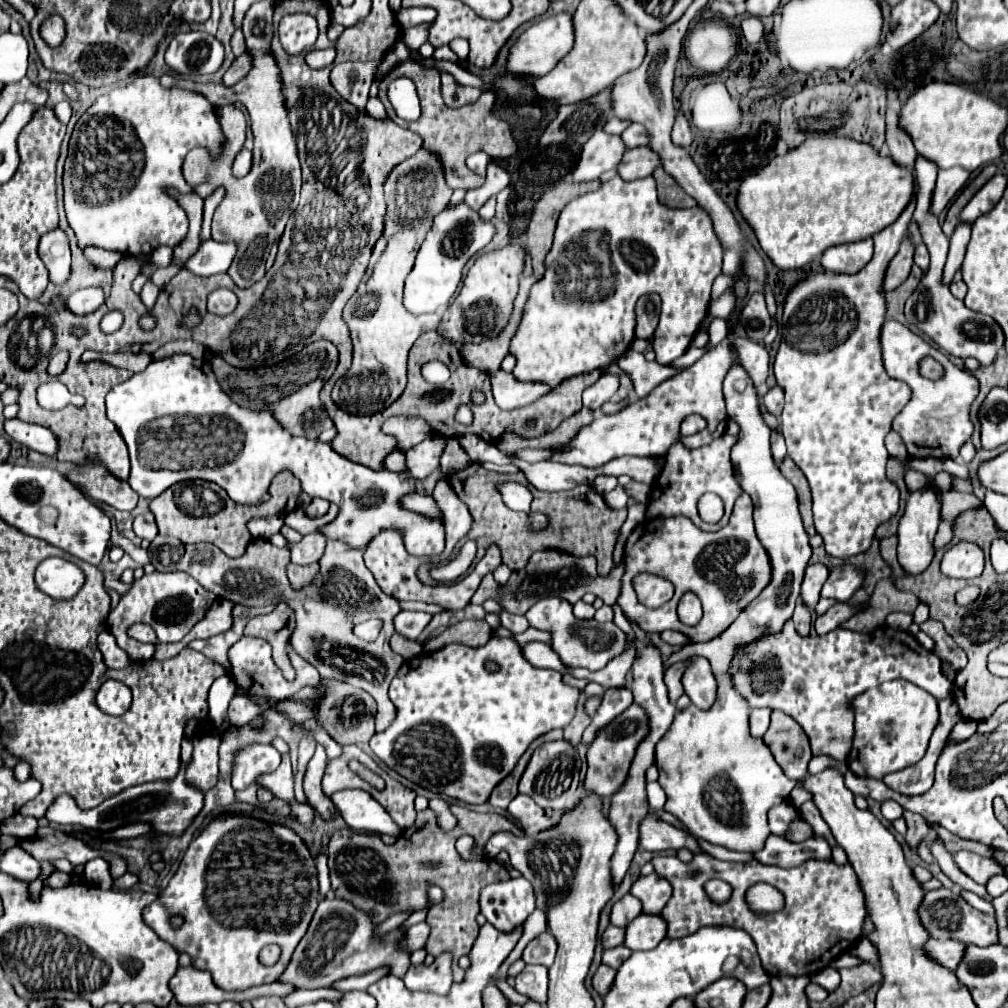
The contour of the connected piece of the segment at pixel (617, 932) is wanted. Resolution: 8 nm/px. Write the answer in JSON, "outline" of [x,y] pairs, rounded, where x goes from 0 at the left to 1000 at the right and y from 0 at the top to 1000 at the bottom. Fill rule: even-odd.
{"outline":[[[604,918],[604,920],[600,922],[598,930],[596,930],[596,936],[598,936],[600,941],[616,938],[616,936],[618,936],[618,920],[608,920],[608,918]]]}

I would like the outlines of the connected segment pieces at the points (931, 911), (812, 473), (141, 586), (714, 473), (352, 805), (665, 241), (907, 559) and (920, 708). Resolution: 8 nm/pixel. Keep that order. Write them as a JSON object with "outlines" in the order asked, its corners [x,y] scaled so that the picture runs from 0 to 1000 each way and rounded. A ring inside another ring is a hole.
{"outlines":[[[[926,882],[920,884],[912,898],[912,914],[926,932],[949,932],[953,936],[983,938],[989,936],[989,916],[983,908],[965,902],[949,884]]],[[[908,195],[902,199],[902,203],[896,207],[896,211],[892,213],[892,217],[888,221],[884,221],[882,225],[878,225],[876,229],[868,231],[866,233],[866,241],[868,241],[868,253],[866,257],[858,263],[856,269],[848,271],[848,273],[820,273],[820,271],[809,271],[809,273],[803,273],[801,277],[797,277],[795,281],[791,281],[781,297],[779,297],[779,305],[777,305],[777,316],[775,316],[775,342],[773,342],[773,348],[771,348],[771,354],[769,354],[769,362],[767,362],[767,370],[769,370],[769,376],[771,376],[771,382],[777,384],[779,388],[779,404],[777,404],[777,410],[773,414],[775,418],[775,428],[777,428],[777,434],[779,434],[779,439],[781,439],[781,451],[789,457],[789,461],[799,469],[801,477],[803,477],[803,483],[805,483],[805,491],[807,491],[807,513],[809,513],[809,523],[811,523],[811,529],[816,533],[816,539],[818,539],[818,547],[826,553],[844,553],[844,551],[850,551],[854,547],[860,547],[864,537],[866,537],[866,529],[868,525],[882,517],[890,505],[892,505],[892,485],[888,479],[884,479],[878,471],[878,459],[880,459],[880,445],[878,445],[878,432],[884,428],[884,418],[886,414],[898,404],[900,396],[904,394],[904,386],[900,380],[896,378],[890,378],[890,376],[884,376],[878,368],[876,368],[876,358],[874,358],[874,352],[872,352],[872,322],[876,322],[876,316],[878,316],[878,297],[874,295],[874,281],[876,281],[876,269],[880,265],[880,261],[888,255],[888,251],[892,249],[892,243],[894,243],[894,237],[900,229],[900,223],[906,215],[906,207],[908,207]]],[[[152,566],[150,570],[142,570],[138,576],[134,576],[130,580],[130,584],[120,592],[118,600],[108,608],[108,612],[106,612],[108,628],[114,632],[116,640],[130,652],[130,656],[148,656],[148,654],[152,654],[154,640],[140,638],[140,636],[128,632],[126,624],[134,618],[146,618],[154,624],[158,638],[180,636],[188,628],[188,624],[201,612],[201,606],[205,604],[209,594],[211,594],[211,590],[207,586],[203,586],[186,568]],[[114,614],[118,614],[118,618],[114,618]],[[122,614],[130,614],[130,618],[122,618]],[[122,630],[126,630],[126,638],[122,638]]],[[[715,432],[713,436],[709,436],[703,441],[697,441],[693,445],[682,445],[676,438],[668,439],[660,451],[660,463],[656,467],[656,471],[650,475],[650,479],[646,481],[646,493],[642,499],[642,515],[660,515],[660,513],[670,513],[670,511],[680,511],[684,513],[693,525],[699,527],[711,527],[713,523],[717,523],[723,517],[725,505],[729,495],[737,489],[733,477],[729,475],[729,463],[725,459],[725,443],[731,439],[731,432]],[[699,489],[709,489],[715,493],[718,501],[717,515],[709,521],[703,521],[699,517],[695,517],[693,507],[691,507],[691,497],[695,491]]],[[[340,783],[332,787],[332,801],[336,803],[342,816],[352,824],[384,826],[388,830],[398,828],[398,820],[390,816],[384,805],[360,783]]],[[[640,176],[640,178],[632,178],[632,180],[618,180],[618,178],[606,178],[602,182],[598,182],[592,189],[586,189],[582,193],[576,193],[572,197],[568,197],[566,201],[563,201],[553,217],[553,225],[551,225],[551,235],[549,235],[549,243],[541,255],[541,273],[527,285],[525,289],[525,297],[521,301],[521,309],[517,314],[517,320],[507,336],[505,342],[505,350],[513,356],[513,362],[509,366],[509,374],[513,378],[529,378],[529,380],[541,380],[547,386],[553,384],[557,378],[576,372],[576,370],[584,370],[596,364],[602,364],[604,360],[612,358],[614,354],[620,352],[620,348],[624,346],[624,340],[628,340],[630,334],[630,301],[634,297],[634,293],[640,291],[652,291],[656,295],[656,307],[654,312],[654,320],[649,330],[649,349],[650,357],[657,362],[663,362],[670,358],[672,354],[676,354],[680,350],[680,346],[684,344],[688,332],[691,330],[695,318],[701,313],[701,305],[703,305],[703,293],[705,293],[705,283],[709,279],[709,275],[715,271],[715,255],[717,255],[717,247],[713,237],[707,231],[705,225],[705,217],[703,213],[695,207],[695,205],[686,205],[686,207],[668,207],[658,203],[652,197],[652,186],[650,186],[650,178],[648,176]]],[[[922,475],[918,483],[914,483],[910,487],[904,487],[900,503],[898,503],[898,509],[892,515],[890,553],[892,553],[894,563],[898,563],[898,566],[902,570],[912,570],[922,563],[922,559],[926,555],[926,549],[928,549],[926,533],[930,529],[932,519],[934,519],[934,487],[928,481],[928,477]]],[[[880,676],[870,682],[864,682],[844,693],[844,703],[848,707],[848,733],[846,733],[846,743],[840,749],[840,761],[850,771],[862,771],[862,773],[876,773],[882,767],[894,765],[914,755],[914,751],[920,745],[922,731],[926,729],[926,723],[932,717],[930,693],[924,691],[914,682],[900,676]]]]}

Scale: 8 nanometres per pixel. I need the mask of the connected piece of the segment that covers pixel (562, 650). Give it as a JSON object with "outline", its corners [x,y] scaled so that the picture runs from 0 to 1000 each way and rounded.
{"outline":[[[545,592],[533,596],[523,606],[523,616],[527,622],[547,628],[547,644],[555,650],[561,660],[566,662],[582,662],[582,664],[598,664],[610,650],[618,646],[618,626],[610,618],[592,618],[590,614],[572,614],[568,610],[568,600],[557,592]]]}

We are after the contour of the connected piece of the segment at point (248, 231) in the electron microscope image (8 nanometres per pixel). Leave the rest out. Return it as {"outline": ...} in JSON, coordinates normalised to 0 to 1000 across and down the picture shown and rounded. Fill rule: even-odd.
{"outline":[[[255,1],[251,3],[243,17],[241,17],[241,35],[245,41],[245,49],[251,55],[251,68],[247,74],[231,84],[211,84],[211,82],[189,82],[189,88],[207,94],[211,102],[219,98],[219,90],[223,92],[223,102],[241,102],[249,116],[249,130],[251,130],[251,164],[249,170],[239,178],[221,178],[219,184],[223,186],[223,195],[217,201],[211,213],[211,237],[221,241],[235,241],[235,255],[231,257],[225,273],[231,281],[239,287],[249,285],[257,277],[261,277],[264,268],[267,268],[273,259],[279,231],[283,221],[291,213],[297,201],[297,188],[299,188],[299,168],[293,148],[293,138],[289,134],[289,124],[285,118],[285,108],[279,96],[279,80],[277,68],[273,59],[267,53],[267,39],[273,31],[269,23],[271,3],[269,1]],[[227,96],[227,98],[225,98]],[[268,249],[268,250],[267,250]],[[266,253],[266,256],[265,256]]]}

